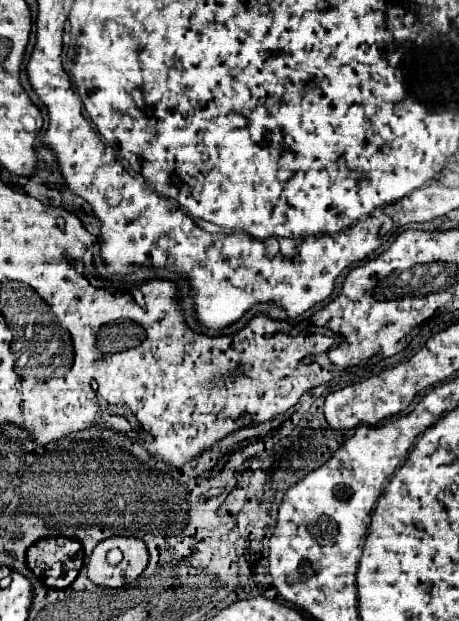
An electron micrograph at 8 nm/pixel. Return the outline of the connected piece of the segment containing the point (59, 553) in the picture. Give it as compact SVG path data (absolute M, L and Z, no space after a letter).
M48 536L28 548L28 566L50 588L66 588L78 576L84 552L74 538Z

